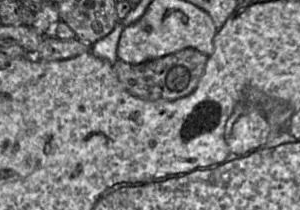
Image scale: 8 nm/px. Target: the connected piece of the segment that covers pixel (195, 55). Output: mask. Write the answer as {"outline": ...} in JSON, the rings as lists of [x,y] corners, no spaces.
{"outline":[[[187,48],[140,64],[130,64],[118,59],[112,66],[119,81],[131,95],[144,100],[177,100],[196,89],[207,61],[207,55]]]}

